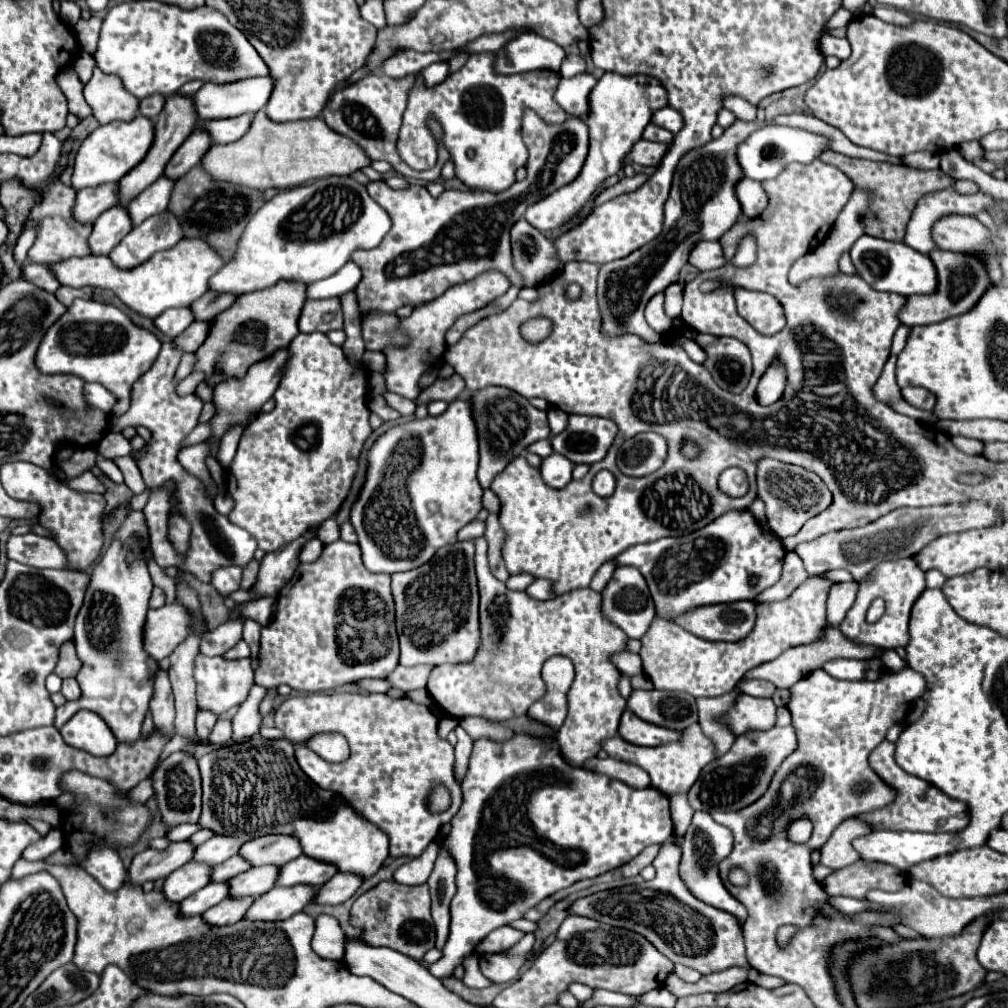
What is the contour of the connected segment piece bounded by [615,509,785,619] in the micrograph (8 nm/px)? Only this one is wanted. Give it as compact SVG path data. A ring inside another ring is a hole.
M733 509L695 533L629 547L615 557L615 565L639 569L649 585L657 615L663 619L675 619L675 615L681 615L691 607L755 599L759 591L777 583L783 559L783 545L771 539L755 515L749 509ZM749 577L757 577L757 585L751 585Z

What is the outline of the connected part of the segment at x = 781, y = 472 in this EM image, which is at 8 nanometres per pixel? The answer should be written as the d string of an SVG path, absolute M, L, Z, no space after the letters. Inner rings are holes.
M767 457L759 459L759 463L757 463L757 485L759 485L759 497L767 505L769 527L779 537L793 535L801 529L801 525L805 523L805 499L809 501L809 499L815 499L817 495L823 495L825 509L833 501L831 491L827 489L827 485L823 483L823 479L819 475L815 475L813 471L807 471L803 467L787 465L787 463L775 461L775 459L767 459Z

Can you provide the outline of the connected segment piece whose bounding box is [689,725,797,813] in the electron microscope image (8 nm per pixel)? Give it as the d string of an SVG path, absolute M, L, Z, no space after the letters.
M793 725L773 727L769 731L757 731L737 737L729 753L725 753L719 759L713 759L701 769L699 779L689 789L691 807L711 813L711 811L741 811L753 805L769 789L769 783L777 767L783 763L783 759L791 755L795 749L797 749L797 735Z

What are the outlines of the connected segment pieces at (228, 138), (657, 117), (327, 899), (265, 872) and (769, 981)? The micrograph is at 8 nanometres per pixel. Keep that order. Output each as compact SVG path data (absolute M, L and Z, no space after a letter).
M239 115L239 117L231 117L231 119L199 121L199 127L207 127L213 143L233 143L249 131L251 121L253 121L253 115Z
M665 107L665 109L659 109L653 115L653 123L667 129L667 131L671 131L673 135L677 135L681 131L681 127L683 127L683 117L673 107Z
M339 871L323 887L319 887L315 901L321 905L339 905L339 903L347 901L349 897L353 897L355 891L361 887L361 883L363 883L363 877L359 877L355 873Z
M261 865L261 867L251 867L249 871L237 875L231 879L231 895L263 895L269 889L273 889L275 881L279 875L279 867L275 865Z
M751 969L751 983L755 983L755 985L761 985L761 987L767 987L767 989L775 989L775 987L781 987L781 985L785 985L785 981L783 981L783 979L779 979L779 977L769 977L769 975L763 975L763 973L755 971L755 969Z

